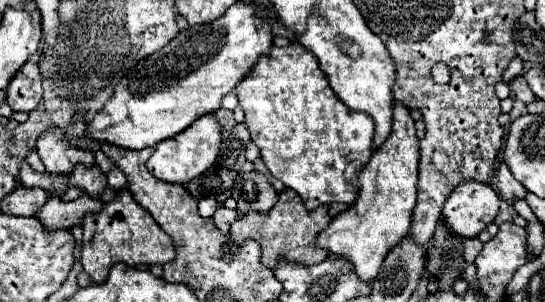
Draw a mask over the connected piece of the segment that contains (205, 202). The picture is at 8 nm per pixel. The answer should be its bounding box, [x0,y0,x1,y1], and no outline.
[199,197,219,217]

